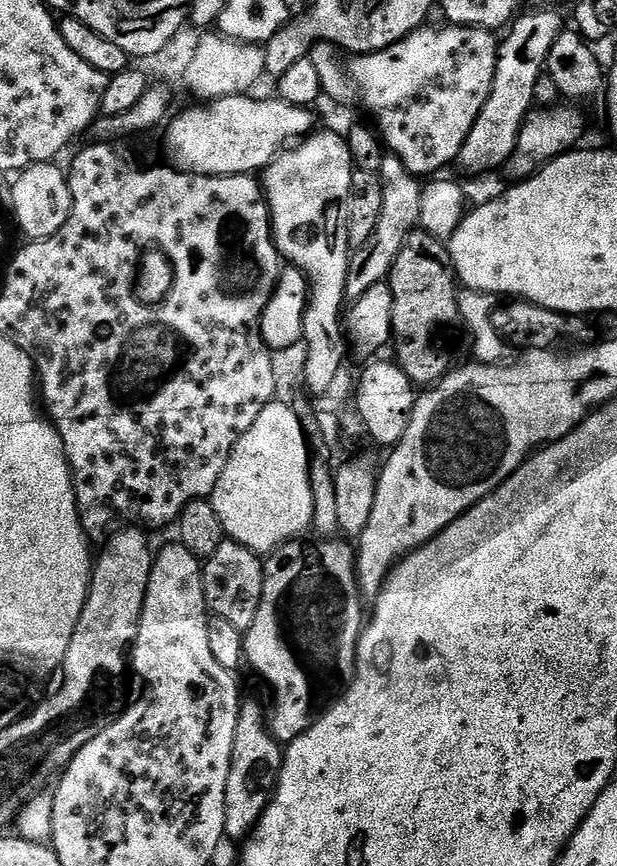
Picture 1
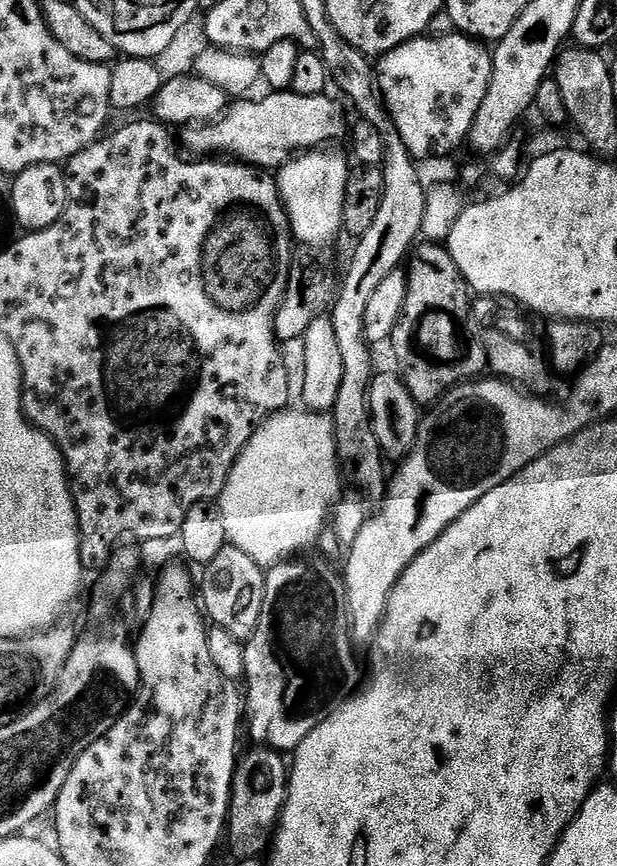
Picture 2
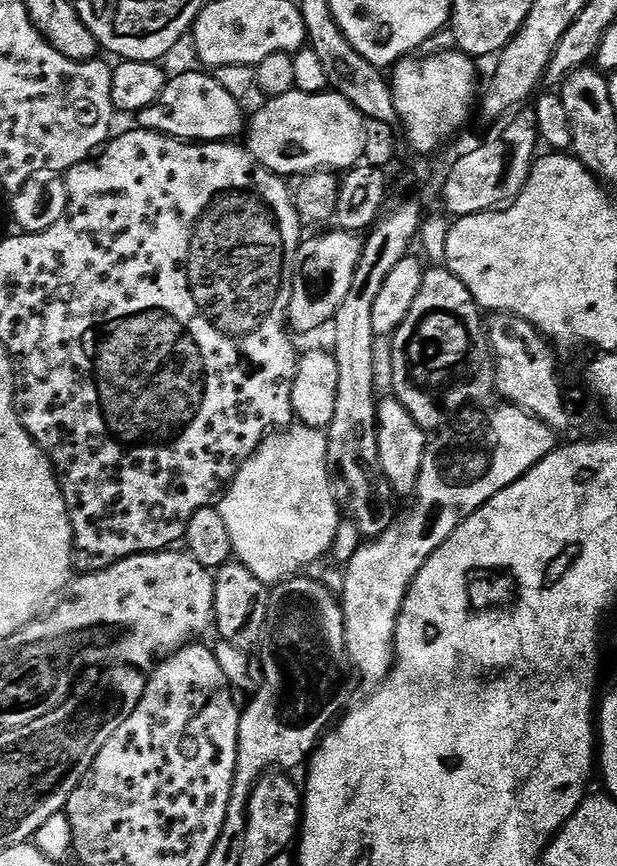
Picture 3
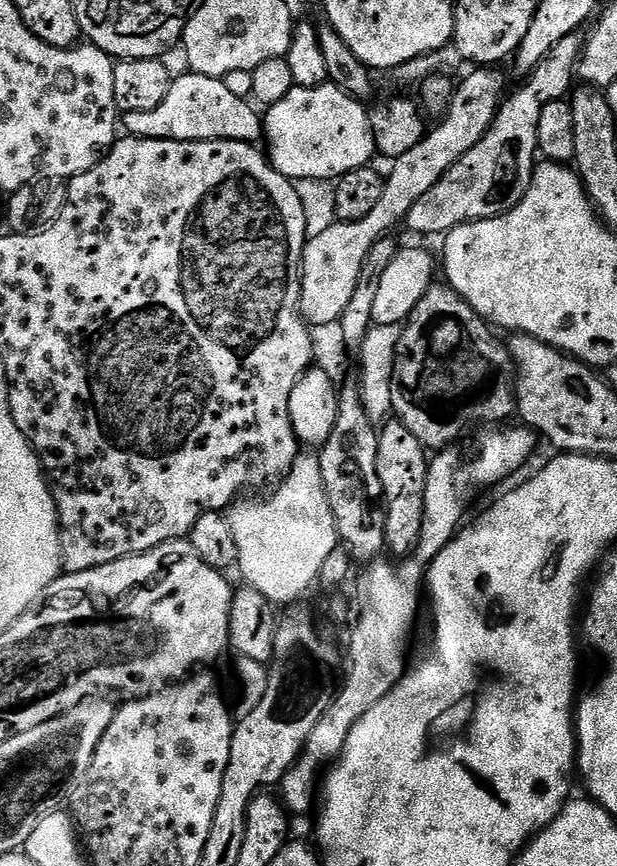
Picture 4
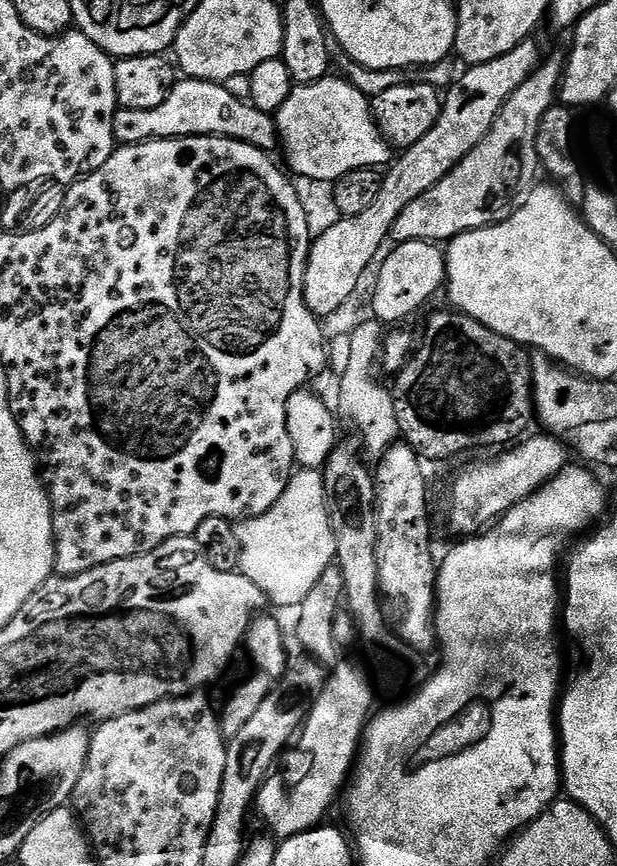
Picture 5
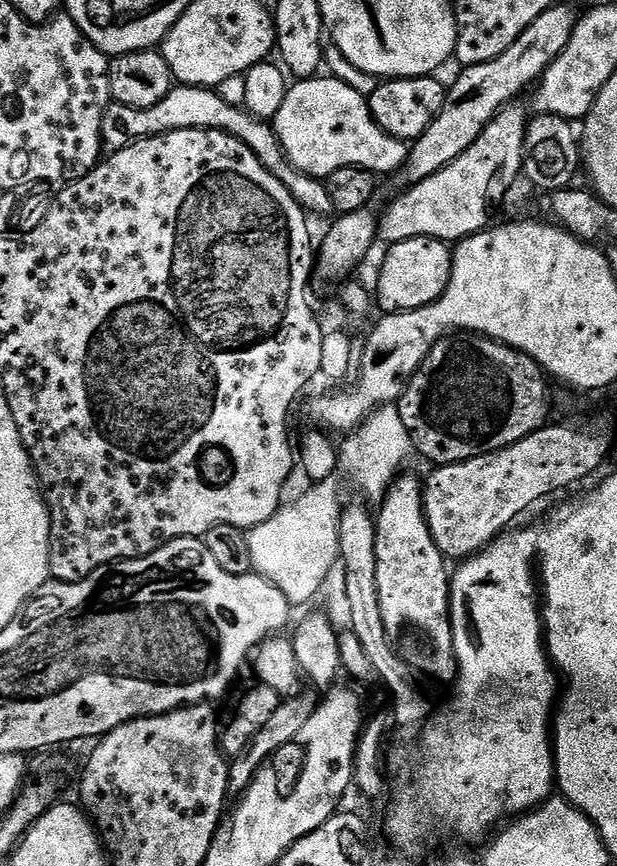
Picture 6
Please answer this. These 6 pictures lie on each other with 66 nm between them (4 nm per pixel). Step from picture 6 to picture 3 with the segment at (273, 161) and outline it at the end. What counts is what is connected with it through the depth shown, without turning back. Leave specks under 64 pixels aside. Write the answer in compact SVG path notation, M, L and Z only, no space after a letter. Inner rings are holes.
M207 71L184 72L181 76L173 75L167 86L162 90L160 97L150 107L135 113L134 120L141 128L149 128L155 132L161 132L167 136L173 136L175 140L185 142L232 142L237 139L236 135L243 133L246 128L246 112L240 109L241 101L226 86L222 86L215 75Z

